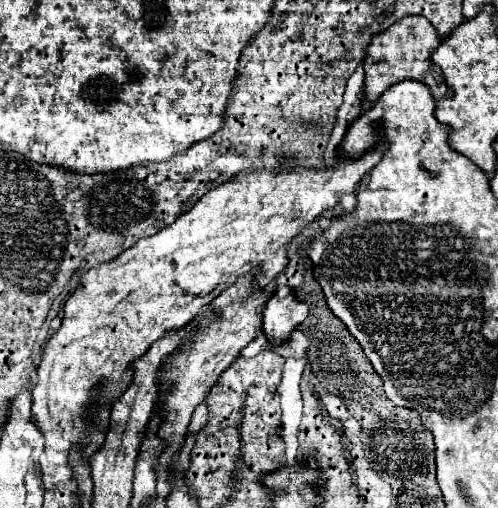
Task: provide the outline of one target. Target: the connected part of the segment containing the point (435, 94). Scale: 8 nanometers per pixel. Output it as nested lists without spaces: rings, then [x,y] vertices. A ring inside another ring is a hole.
[[[408,16],[406,20],[398,20],[390,32],[380,32],[372,38],[370,46],[364,54],[364,98],[368,104],[374,104],[378,96],[388,90],[390,86],[402,82],[402,80],[418,80],[426,84],[432,92],[432,98],[438,102],[448,94],[448,86],[444,82],[436,82],[434,78],[434,62],[430,60],[432,52],[438,48],[440,40],[434,32],[432,24],[424,16]]]

